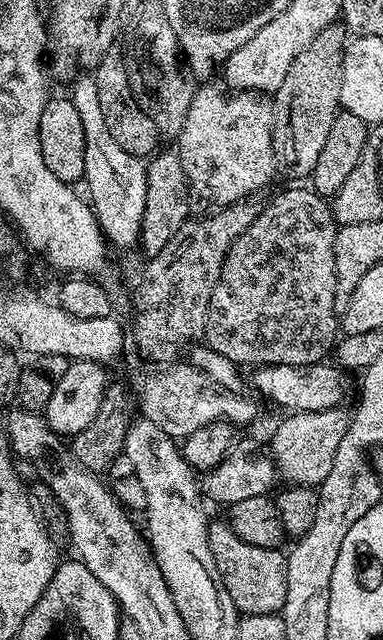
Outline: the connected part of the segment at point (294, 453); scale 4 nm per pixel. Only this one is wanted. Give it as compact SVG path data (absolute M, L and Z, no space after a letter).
M343 407L326 408L317 412L293 412L272 432L270 455L276 463L279 479L285 485L297 488L316 488L330 474L338 442L348 429L349 413Z

